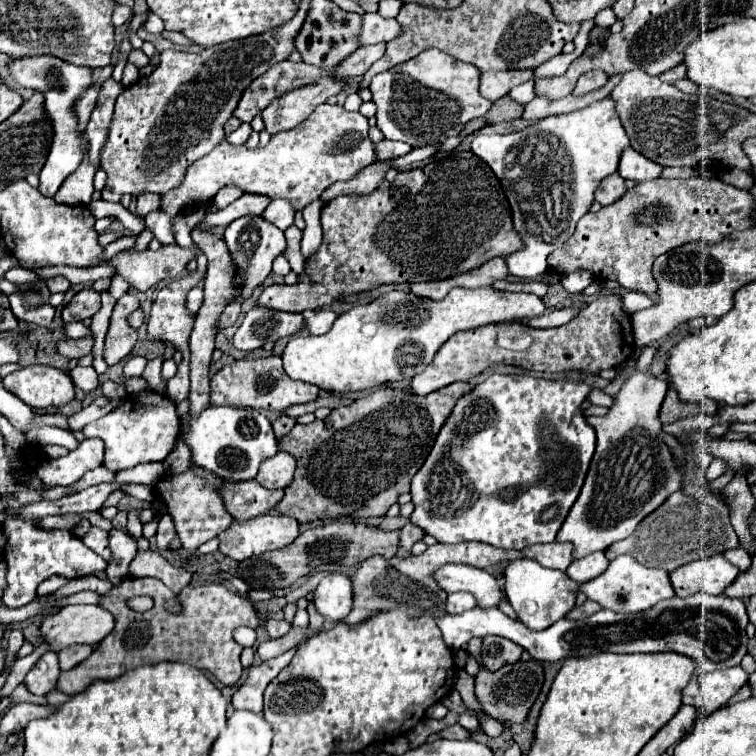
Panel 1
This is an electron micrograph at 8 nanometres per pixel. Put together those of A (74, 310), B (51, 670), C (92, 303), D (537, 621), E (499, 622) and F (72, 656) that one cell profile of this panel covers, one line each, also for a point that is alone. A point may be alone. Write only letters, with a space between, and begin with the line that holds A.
A C
B
D
E
F

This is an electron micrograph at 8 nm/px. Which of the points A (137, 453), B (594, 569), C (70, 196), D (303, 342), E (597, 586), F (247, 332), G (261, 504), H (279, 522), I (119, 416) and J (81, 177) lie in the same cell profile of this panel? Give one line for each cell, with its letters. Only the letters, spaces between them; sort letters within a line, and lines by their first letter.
A I
B
C J
D
E
F
G
H

